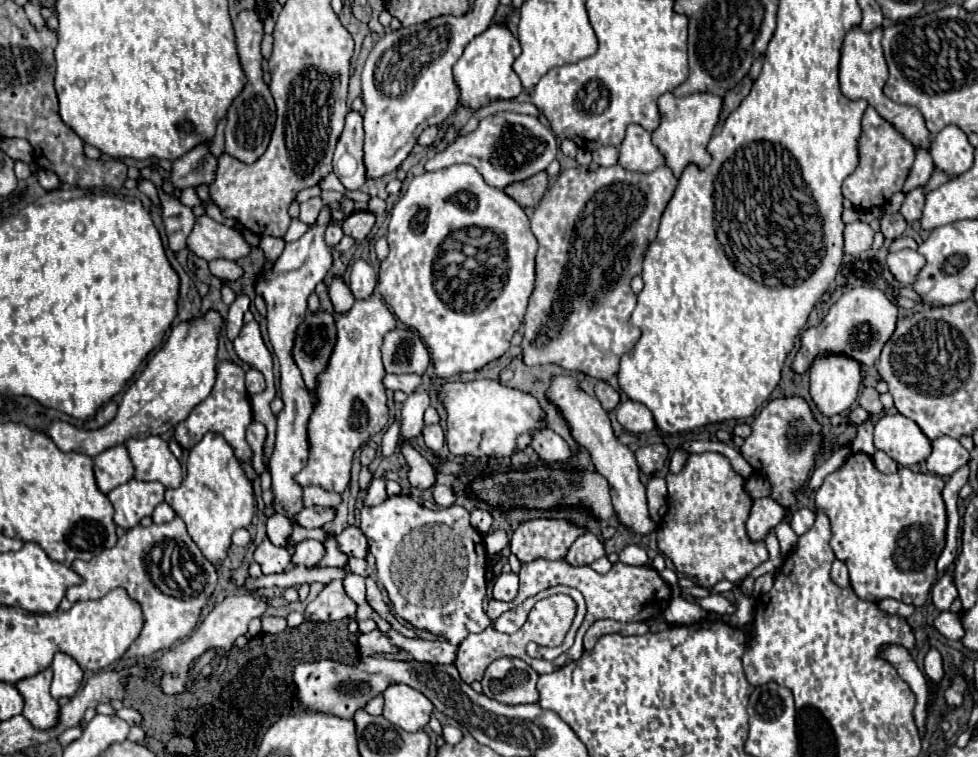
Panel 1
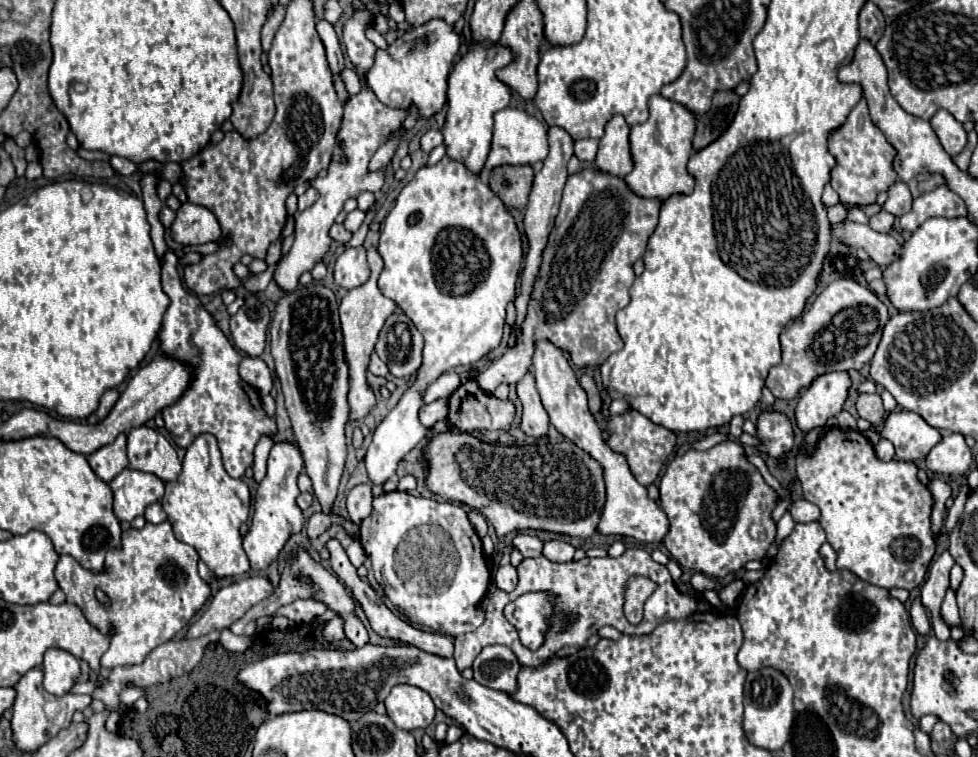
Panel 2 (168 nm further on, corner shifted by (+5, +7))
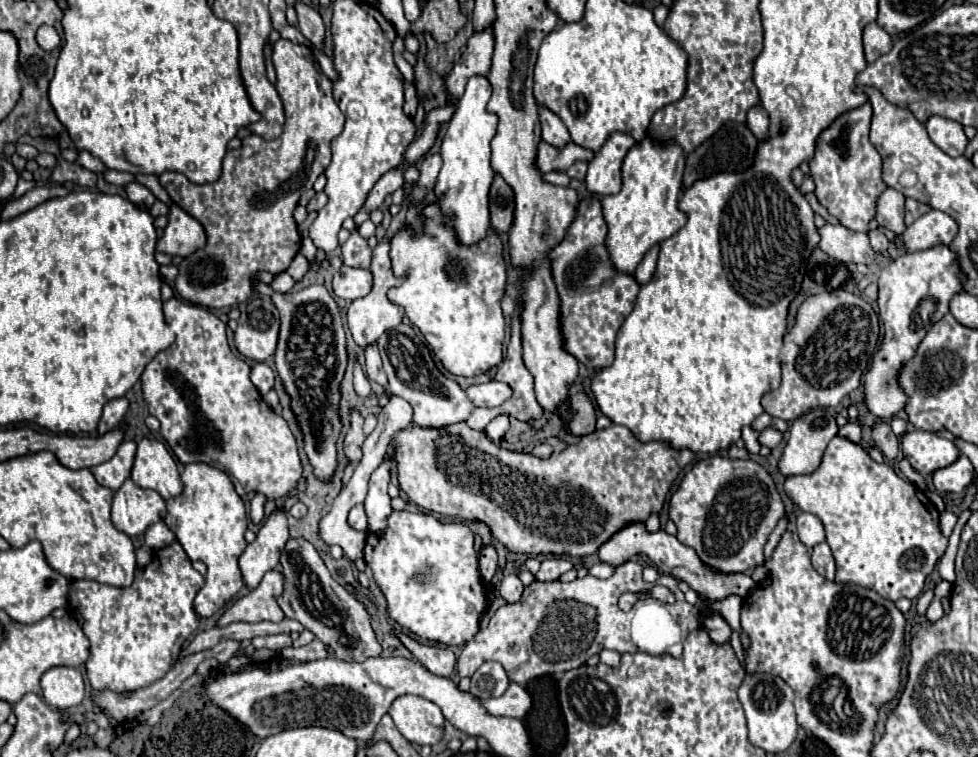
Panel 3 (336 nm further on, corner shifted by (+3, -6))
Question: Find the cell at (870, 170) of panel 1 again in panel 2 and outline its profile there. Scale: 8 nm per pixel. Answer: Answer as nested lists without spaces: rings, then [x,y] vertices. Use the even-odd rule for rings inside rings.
[[[861,98],[859,104],[851,110],[845,124],[831,132],[827,148],[831,156],[835,156],[835,168],[831,170],[831,186],[839,194],[841,202],[873,204],[877,194],[885,192],[897,180],[897,174],[893,170],[895,148],[887,142],[883,132],[871,122],[865,98]]]

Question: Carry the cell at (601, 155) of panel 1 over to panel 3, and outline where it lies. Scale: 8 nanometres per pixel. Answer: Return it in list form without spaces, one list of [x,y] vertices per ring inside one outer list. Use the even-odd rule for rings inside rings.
[[[575,161],[569,169],[567,169],[567,175],[569,177],[575,177],[575,179],[579,179],[579,181],[583,181],[585,179],[585,175],[587,175],[587,161]]]

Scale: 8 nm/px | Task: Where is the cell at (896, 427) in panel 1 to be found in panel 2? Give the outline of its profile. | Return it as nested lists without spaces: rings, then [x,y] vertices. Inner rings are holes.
[[[907,410],[891,412],[883,422],[881,434],[875,430],[869,430],[865,436],[873,444],[877,444],[881,438],[891,440],[895,444],[897,458],[907,462],[925,458],[929,450],[935,444],[939,444],[939,440],[943,438],[943,434],[937,428],[929,426],[919,414],[907,412]]]

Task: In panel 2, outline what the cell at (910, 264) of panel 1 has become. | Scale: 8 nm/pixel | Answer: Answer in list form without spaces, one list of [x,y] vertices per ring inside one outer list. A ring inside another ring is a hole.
[[[847,218],[839,224],[831,224],[831,236],[845,246],[863,248],[871,256],[871,260],[881,268],[885,268],[897,256],[899,250],[899,242],[893,236],[879,234],[867,224],[857,224]]]

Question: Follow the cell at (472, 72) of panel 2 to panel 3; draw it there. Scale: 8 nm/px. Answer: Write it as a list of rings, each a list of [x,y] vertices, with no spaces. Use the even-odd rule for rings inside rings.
[[[475,75],[469,79],[465,93],[457,101],[455,113],[447,125],[441,143],[441,157],[443,167],[439,171],[435,193],[441,195],[441,211],[445,213],[445,221],[449,217],[459,241],[471,245],[485,237],[489,229],[489,187],[493,181],[493,167],[491,167],[491,139],[497,133],[499,117],[487,111],[487,103],[491,97],[491,85],[487,77]]]

